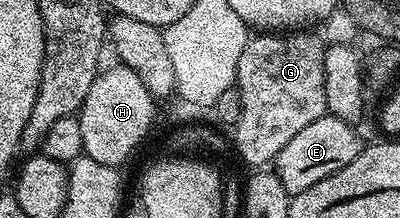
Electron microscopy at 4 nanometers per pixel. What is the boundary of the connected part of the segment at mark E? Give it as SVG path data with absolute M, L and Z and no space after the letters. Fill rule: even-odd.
M326 113L318 121L306 125L302 133L294 133L286 149L282 149L282 153L278 153L274 161L276 175L282 181L289 196L310 189L310 185L322 181L322 177L330 177L330 173L334 173L339 167L350 165L350 161L358 157L358 153L362 150L362 142L360 143L352 127L355 126L349 120L336 119Z

